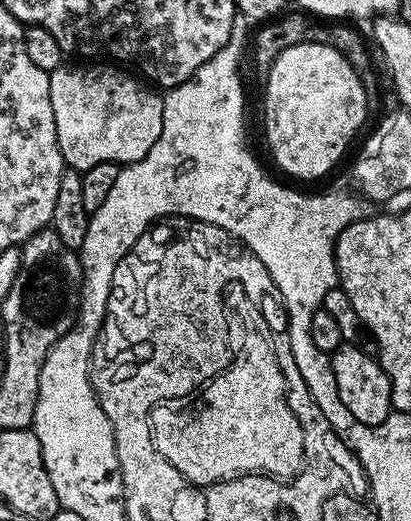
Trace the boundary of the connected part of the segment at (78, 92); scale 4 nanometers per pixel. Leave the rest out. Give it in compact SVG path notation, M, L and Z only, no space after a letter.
M65 65L52 72L51 90L55 113L55 133L61 141L61 155L67 160L70 168L86 169L107 161L118 165L132 163L134 159L147 157L147 149L151 149L151 145L159 141L159 133L163 133L164 98L156 95L158 92L148 86L141 87L142 80L134 77L128 70L117 70L121 71L108 71L105 67L68 67Z

